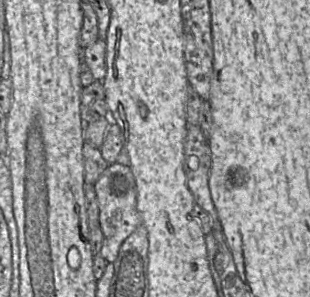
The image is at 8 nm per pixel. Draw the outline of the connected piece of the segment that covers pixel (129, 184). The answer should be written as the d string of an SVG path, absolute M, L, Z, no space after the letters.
M114 163L108 165L95 182L94 188L99 207L99 226L103 232L100 256L113 263L122 243L141 224L141 216L137 210L136 181L128 165Z

